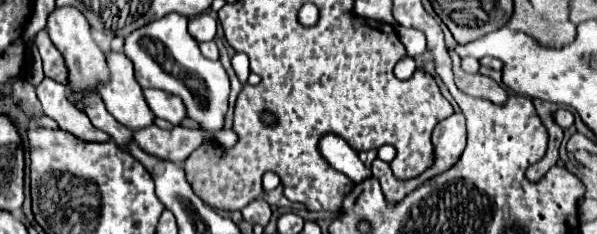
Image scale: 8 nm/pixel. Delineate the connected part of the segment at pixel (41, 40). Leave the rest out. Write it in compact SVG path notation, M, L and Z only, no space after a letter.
M46 29L36 33L34 43L38 45L38 51L42 55L42 64L45 77L50 77L58 83L62 83L64 87L68 87L68 67L64 63L62 53L54 47L54 43L50 41Z

